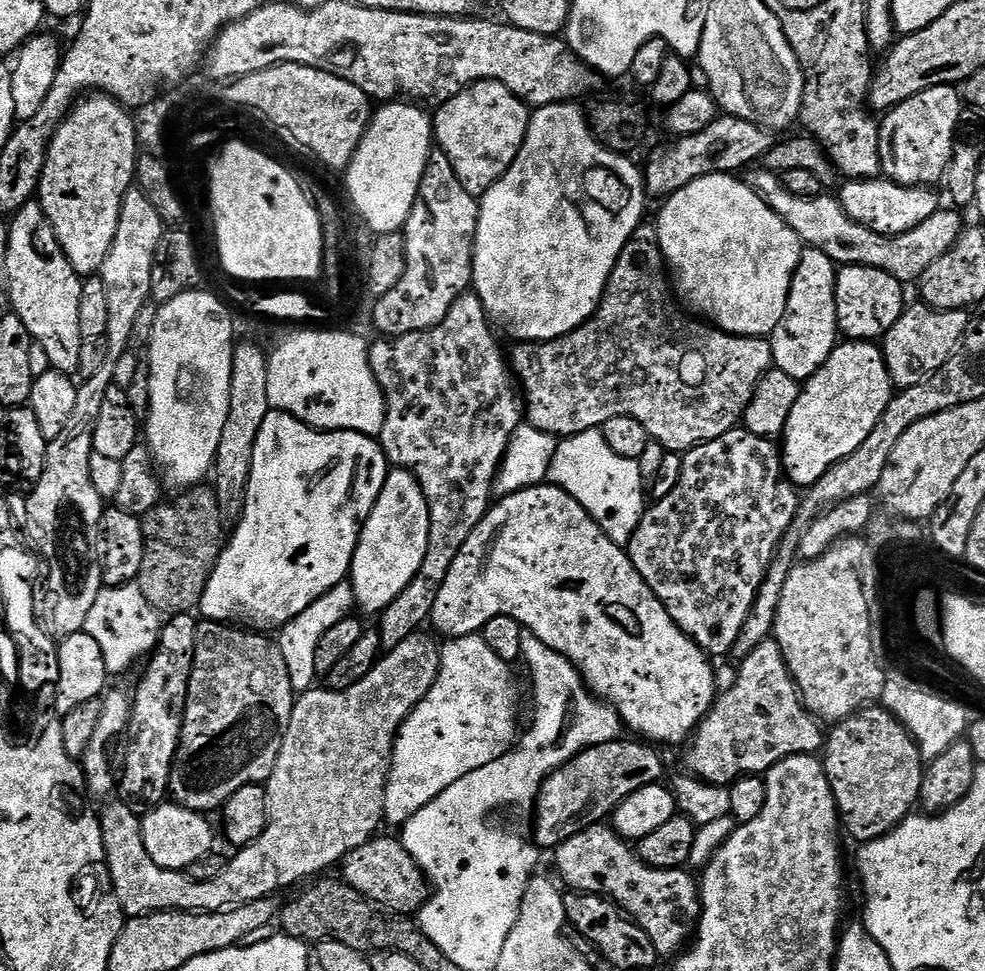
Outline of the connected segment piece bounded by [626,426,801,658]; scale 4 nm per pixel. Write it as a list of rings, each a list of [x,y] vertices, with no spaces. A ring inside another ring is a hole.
[[[744,426],[731,428],[726,434],[714,438],[710,442],[700,444],[697,448],[683,453],[684,465],[680,468],[680,477],[676,480],[676,485],[657,502],[645,511],[641,521],[638,522],[637,529],[634,530],[630,538],[626,551],[628,557],[632,559],[633,566],[642,574],[646,586],[660,599],[662,606],[670,614],[670,618],[682,631],[696,643],[700,649],[708,653],[709,657],[728,656],[732,651],[734,642],[738,642],[738,634],[742,634],[742,626],[746,626],[746,618],[758,598],[758,590],[766,578],[768,568],[776,556],[776,550],[784,541],[784,535],[796,521],[797,510],[800,507],[801,497],[795,485],[783,475],[783,457],[779,447],[771,439],[759,437],[758,434],[750,433]]]

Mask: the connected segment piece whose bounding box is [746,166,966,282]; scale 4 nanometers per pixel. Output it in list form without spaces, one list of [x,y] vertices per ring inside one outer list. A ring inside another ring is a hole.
[[[761,166],[753,167],[746,176],[750,190],[754,190],[754,194],[764,199],[783,218],[786,226],[790,226],[790,230],[798,234],[801,245],[822,250],[822,254],[826,254],[826,258],[830,258],[838,266],[853,264],[867,268],[881,268],[883,272],[901,282],[907,281],[907,276],[918,278],[931,264],[938,262],[942,254],[946,254],[956,245],[960,233],[966,227],[966,221],[959,216],[961,215],[959,211],[941,210],[926,218],[922,226],[906,234],[880,236],[874,230],[848,217],[835,195],[799,196],[798,193],[791,192],[780,180],[783,179],[777,173]]]

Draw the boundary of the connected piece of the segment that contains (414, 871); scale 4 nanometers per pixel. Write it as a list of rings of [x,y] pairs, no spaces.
[[[380,834],[347,853],[341,861],[343,881],[369,903],[395,915],[417,913],[430,895],[430,885],[424,872],[410,858],[404,844],[392,835]]]

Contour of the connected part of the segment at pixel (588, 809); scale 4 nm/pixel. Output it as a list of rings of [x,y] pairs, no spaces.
[[[624,738],[587,748],[544,780],[534,808],[536,832],[532,834],[539,849],[559,848],[582,828],[607,819],[621,802],[640,788],[663,779],[664,764],[659,751],[653,745],[633,741]]]

